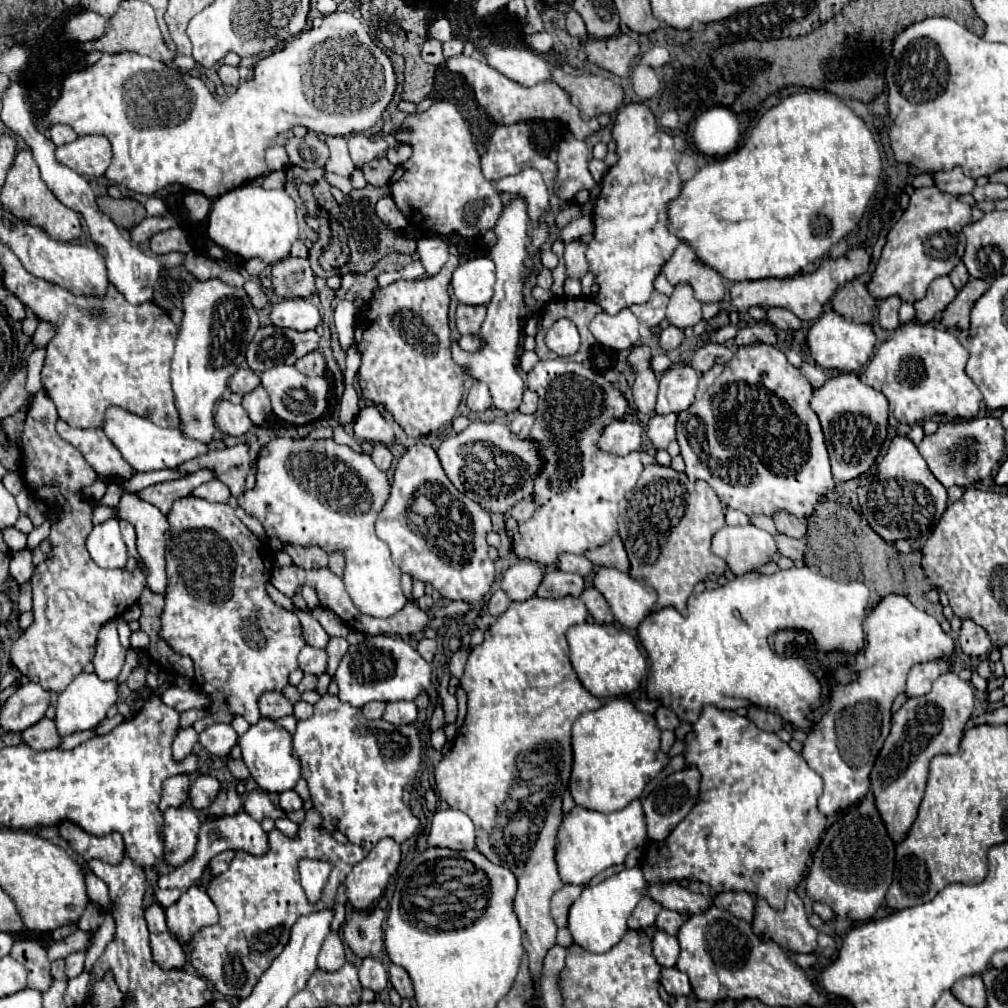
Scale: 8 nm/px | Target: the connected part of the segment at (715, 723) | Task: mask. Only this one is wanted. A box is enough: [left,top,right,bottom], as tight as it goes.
[640,706,828,910]

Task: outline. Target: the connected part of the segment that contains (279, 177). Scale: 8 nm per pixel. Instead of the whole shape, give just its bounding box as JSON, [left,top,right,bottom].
[262,170,284,188]

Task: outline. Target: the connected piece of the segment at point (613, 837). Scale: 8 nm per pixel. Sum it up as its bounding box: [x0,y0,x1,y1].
[556,799,646,886]

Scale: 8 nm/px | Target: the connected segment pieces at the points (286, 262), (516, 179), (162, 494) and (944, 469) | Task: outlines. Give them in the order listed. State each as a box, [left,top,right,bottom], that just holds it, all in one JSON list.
[[272,256,316,298],[494,168,548,222],[138,468,214,512],[918,416,1004,486]]

